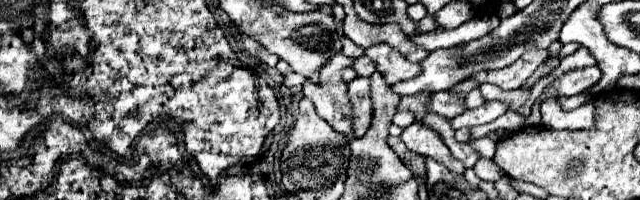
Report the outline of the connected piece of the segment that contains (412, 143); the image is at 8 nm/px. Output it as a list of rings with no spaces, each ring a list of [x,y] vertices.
[[[421,121],[405,127],[401,139],[405,141],[405,145],[407,145],[411,151],[421,153],[421,155],[425,155],[425,157],[431,157],[431,159],[443,163],[443,165],[445,165],[447,169],[451,169],[453,173],[461,175],[461,173],[465,171],[463,163],[457,161],[457,159],[451,155],[451,151],[447,149],[447,145],[445,145],[443,139],[439,137],[439,133],[433,131],[433,129],[429,129],[429,127],[425,127]]]

